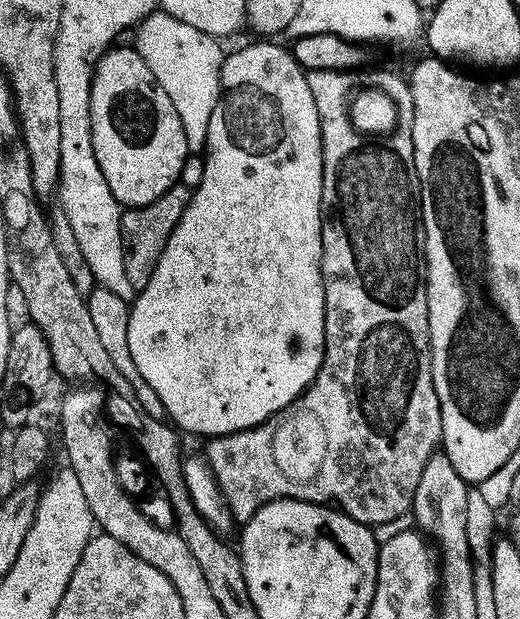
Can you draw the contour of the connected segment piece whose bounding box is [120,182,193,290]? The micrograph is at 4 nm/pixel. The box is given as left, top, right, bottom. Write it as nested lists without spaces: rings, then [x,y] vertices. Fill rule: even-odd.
[[[177,182],[170,186],[170,190],[166,190],[166,194],[154,198],[154,202],[146,202],[137,208],[121,211],[120,233],[122,234],[126,274],[130,277],[130,286],[139,290],[148,285],[158,266],[158,258],[162,258],[162,250],[166,246],[166,242],[170,242],[170,234],[174,234],[174,230],[190,202],[192,193],[193,189]]]

